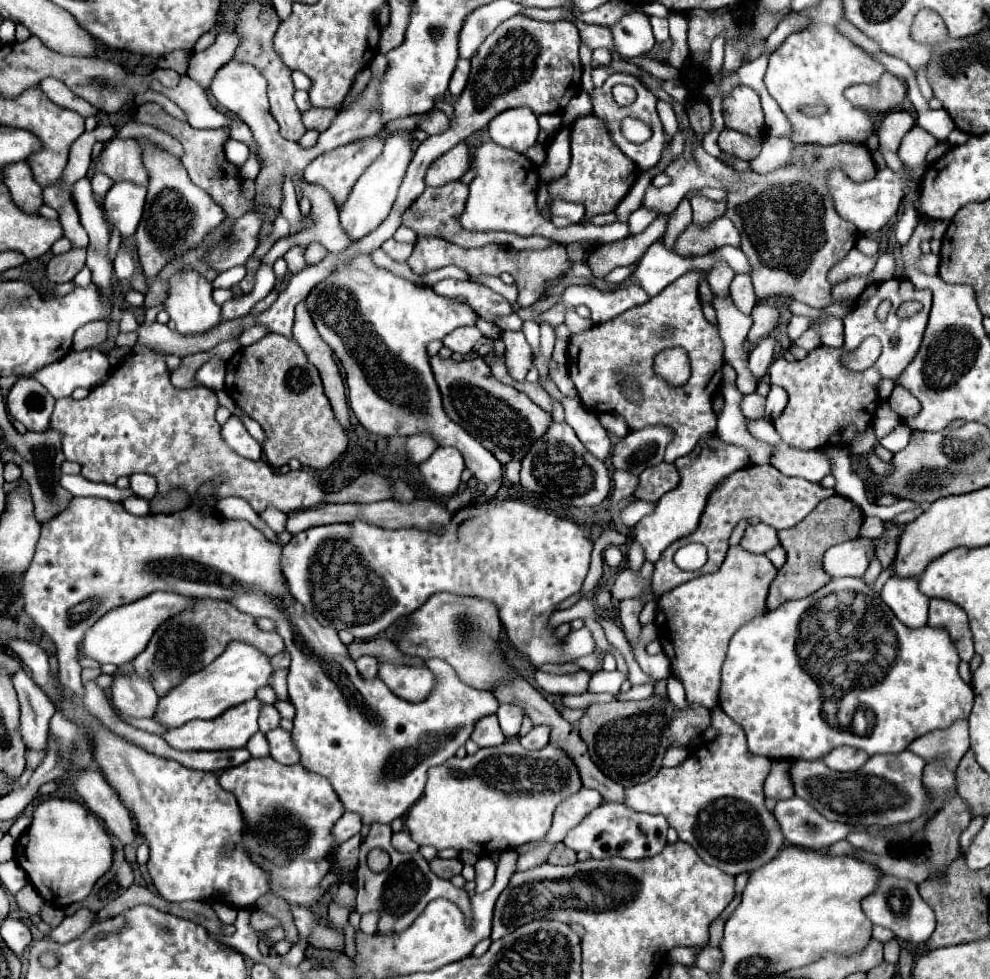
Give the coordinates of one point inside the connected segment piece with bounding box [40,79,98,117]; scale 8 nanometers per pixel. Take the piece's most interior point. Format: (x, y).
(56, 91)

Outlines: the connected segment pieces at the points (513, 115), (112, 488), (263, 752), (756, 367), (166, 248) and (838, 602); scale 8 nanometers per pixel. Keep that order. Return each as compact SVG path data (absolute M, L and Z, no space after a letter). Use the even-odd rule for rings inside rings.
M528 107L502 111L488 123L488 135L492 141L518 153L524 153L528 147L536 145L538 131L538 117Z
M62 475L60 485L78 497L104 497L110 501L124 501L128 497L134 497L130 489L118 489L116 485L106 483L92 483L82 479L80 475Z
M260 731L254 735L254 739L248 741L246 747L252 753L252 757L266 757L268 755L268 741Z
M768 335L768 337L760 339L758 345L750 351L748 367L756 379L762 379L766 375L770 363L774 361L774 345L776 345L776 339L772 335Z
M148 139L138 141L144 149L144 165L150 175L150 185L144 215L134 233L134 239L138 245L144 273L148 277L154 277L174 257L180 257L190 247L198 247L210 231L224 223L226 213L214 203L214 199L210 199L210 195L206 195L206 191L190 183L190 177L186 175L186 169L182 167L182 161L178 157L170 155L168 151L158 151Z
M844 577L844 579L834 579L832 583L828 583L826 587L822 587L820 591L816 591L804 599L784 603L776 611L756 617L754 621L746 623L744 627L740 627L740 631L734 633L734 637L730 639L730 645L728 645L728 655L722 665L720 707L724 709L724 713L730 719L734 719L744 729L744 733L748 737L750 751L756 755L768 757L768 759L794 759L794 761L796 759L820 759L822 755L826 755L828 751L832 751L834 747L840 747L840 745L850 745L854 749L862 749L870 757L876 753L898 753L898 751L904 751L920 735L926 735L936 729L946 729L946 727L950 727L950 723L954 723L958 719L968 719L968 715L972 711L972 703L974 703L974 693L972 693L970 685L966 685L962 681L962 677L958 675L958 665L960 665L960 657L958 657L958 651L954 649L954 639L950 639L950 633L946 629L928 627L928 625L918 627L918 629L906 627L904 623L900 623L896 619L896 615L890 611L890 607L886 607L886 603L880 599L880 595L864 583L864 579ZM850 663L856 663L860 667L860 671L852 671L852 667L848 667Z

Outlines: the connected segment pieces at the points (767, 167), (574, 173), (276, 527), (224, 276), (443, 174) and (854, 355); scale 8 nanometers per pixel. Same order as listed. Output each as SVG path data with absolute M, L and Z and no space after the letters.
M766 137L764 149L760 151L760 155L756 159L750 161L750 165L756 173L768 173L778 167L784 167L786 163L790 163L790 151L794 147L798 147L798 145L794 145L786 137Z
M596 115L580 117L570 127L570 131L572 131L572 163L564 177L548 183L548 203L542 209L542 215L550 217L550 203L554 199L582 203L586 207L586 219L598 213L612 213L634 185L636 177L640 175L640 169L630 157L626 157L616 147L616 143L610 139L606 131L604 121L598 119Z
M268 507L266 511L262 511L260 517L266 521L266 525L268 525L274 533L282 533L282 531L284 531L284 523L286 523L286 519L288 519L288 515L282 513L282 511L278 511L276 507Z
M232 267L232 269L224 271L224 273L220 273L220 275L212 281L212 287L214 287L214 289L218 289L218 287L230 289L232 285L238 285L238 283L244 279L244 275L246 275L246 267Z
M466 141L454 145L448 153L444 153L442 157L436 159L436 163L430 165L428 173L426 173L426 185L428 187L442 187L448 181L456 181L460 179L472 163L472 153Z
M870 339L870 343L862 343L856 351L848 353L844 357L844 365L852 371L862 371L862 369L868 369L876 363L878 355L882 351L882 345L878 343L878 339Z

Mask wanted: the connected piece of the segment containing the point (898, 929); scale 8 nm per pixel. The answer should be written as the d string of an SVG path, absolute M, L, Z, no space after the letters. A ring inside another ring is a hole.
M882 875L880 877L876 893L872 893L870 897L866 897L862 901L862 909L864 909L864 913L870 917L870 921L874 925L888 927L888 929L892 929L896 933L898 939L912 941L914 945L926 943L926 939L930 939L930 935L934 933L934 927L936 927L934 911L920 897L916 883L906 881L906 879L898 879L898 877L892 877L892 875Z

